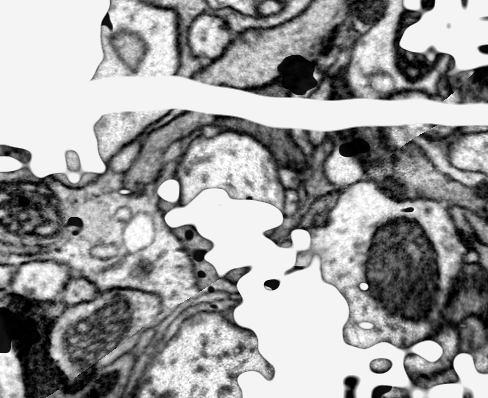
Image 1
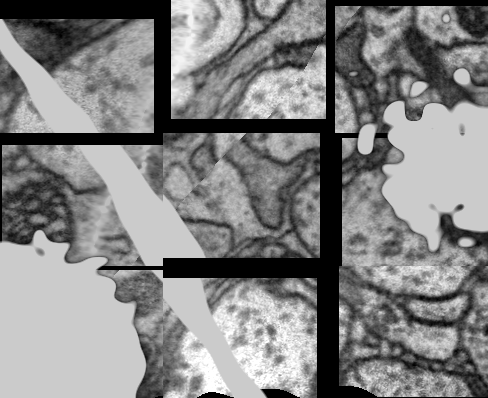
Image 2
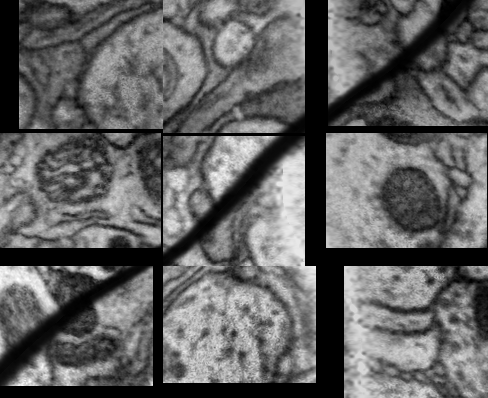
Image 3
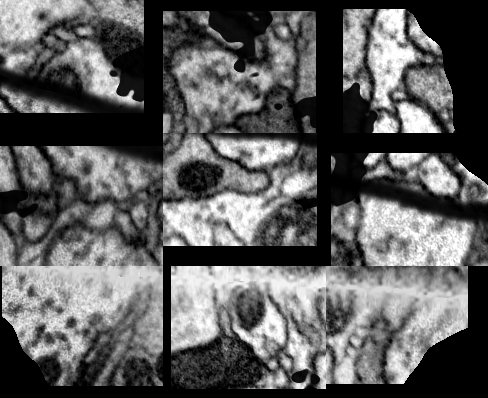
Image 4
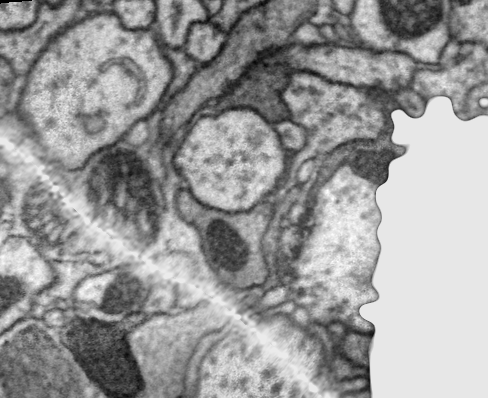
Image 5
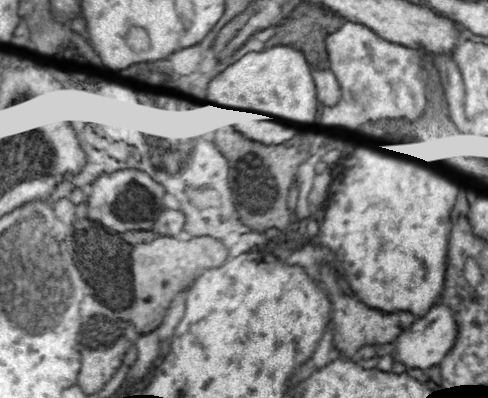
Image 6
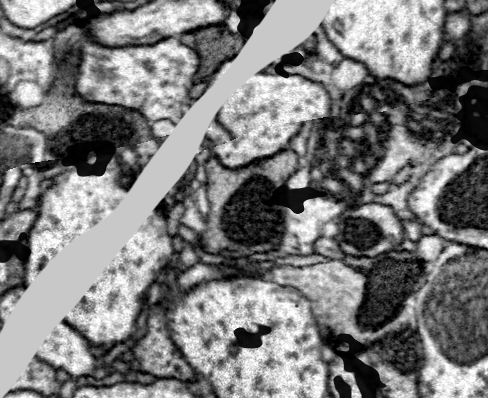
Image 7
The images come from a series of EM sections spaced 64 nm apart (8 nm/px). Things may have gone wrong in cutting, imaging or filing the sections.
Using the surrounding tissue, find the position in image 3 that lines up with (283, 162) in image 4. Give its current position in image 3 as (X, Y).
(200, 171)

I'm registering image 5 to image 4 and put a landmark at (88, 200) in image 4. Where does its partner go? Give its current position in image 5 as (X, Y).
(318, 322)

